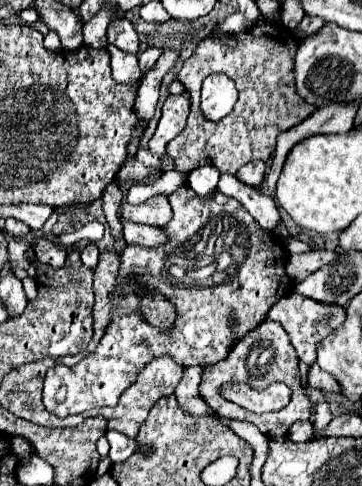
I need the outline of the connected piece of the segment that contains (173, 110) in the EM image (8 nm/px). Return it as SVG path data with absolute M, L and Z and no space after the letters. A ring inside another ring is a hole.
M181 93L181 95L171 95L165 105L163 105L163 115L159 119L157 131L149 141L149 149L153 153L157 153L159 157L165 157L165 147L167 143L185 127L187 115L189 115L189 107L191 107L191 97L189 93Z

